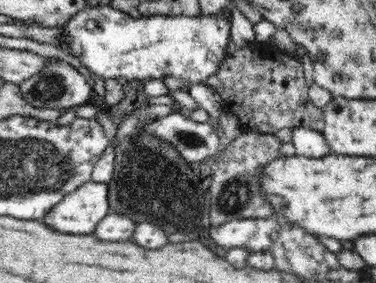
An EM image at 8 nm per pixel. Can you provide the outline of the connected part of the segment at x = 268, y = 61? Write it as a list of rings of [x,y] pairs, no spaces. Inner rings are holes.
[[[230,40],[225,58],[216,77],[205,80],[206,86],[210,86],[220,94],[224,104],[224,110],[233,113],[246,130],[257,130],[262,134],[275,135],[282,128],[306,127],[322,133],[324,128],[324,115],[322,109],[318,108],[309,97],[309,87],[304,80],[304,69],[302,58],[298,60],[294,56],[288,56],[275,44],[264,42],[251,42],[248,48],[239,48]]]

